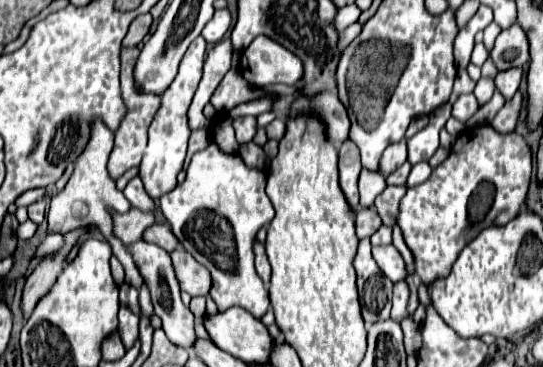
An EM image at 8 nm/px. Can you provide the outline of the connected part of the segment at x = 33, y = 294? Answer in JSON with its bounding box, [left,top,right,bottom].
[22,227,90,315]

